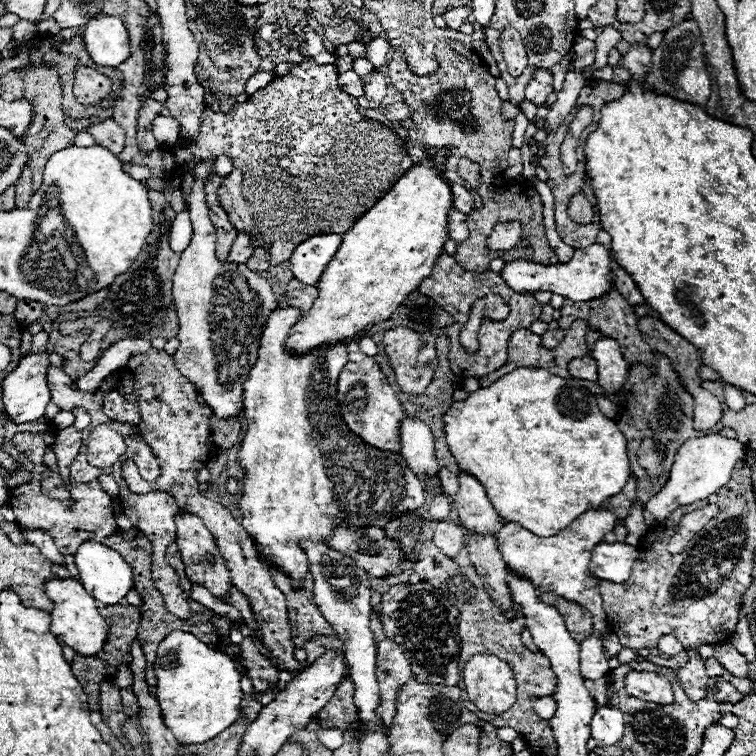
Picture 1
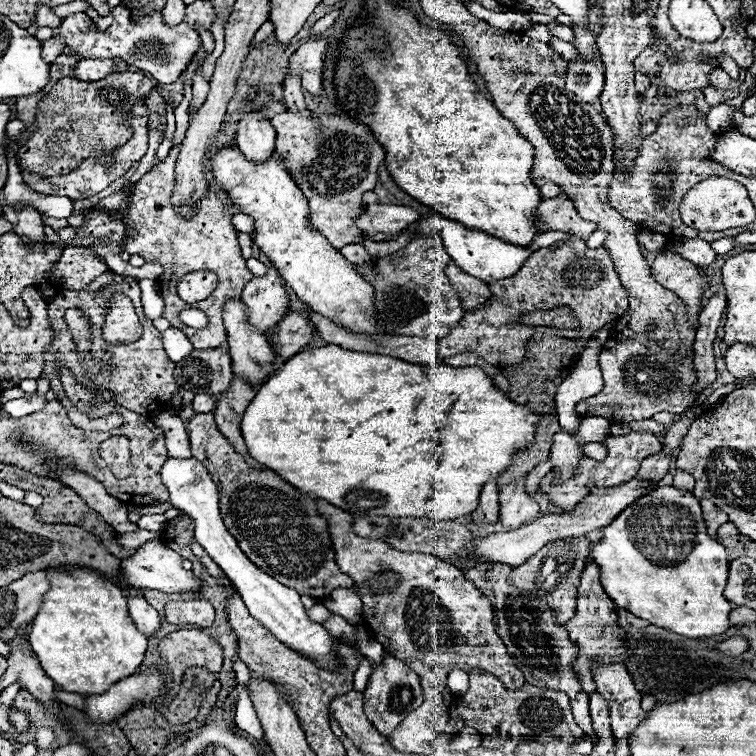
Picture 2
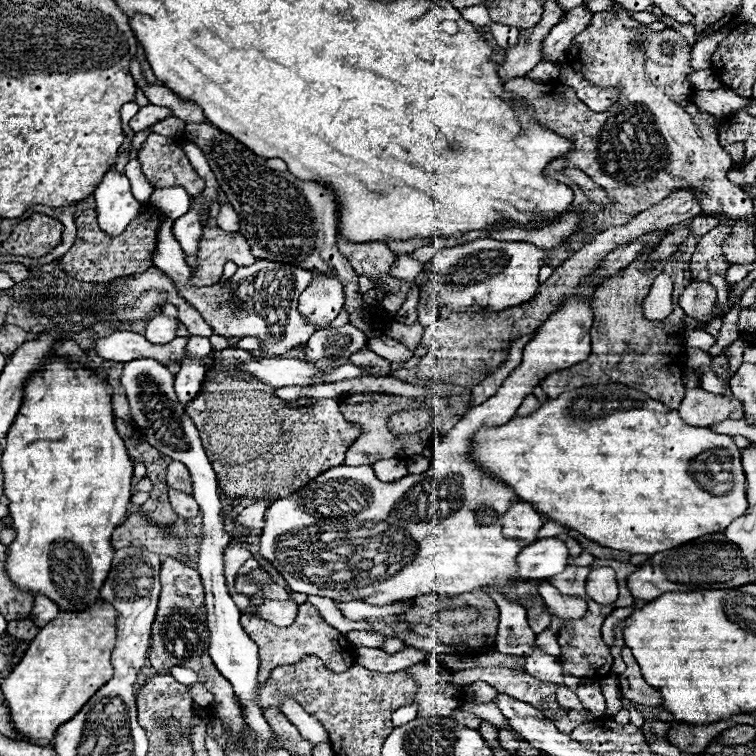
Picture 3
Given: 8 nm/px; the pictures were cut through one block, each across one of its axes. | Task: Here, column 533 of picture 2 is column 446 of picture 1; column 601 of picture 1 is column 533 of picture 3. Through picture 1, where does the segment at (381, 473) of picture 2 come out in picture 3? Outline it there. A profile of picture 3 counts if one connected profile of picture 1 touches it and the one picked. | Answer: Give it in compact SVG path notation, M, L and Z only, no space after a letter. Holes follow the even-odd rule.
M618 382L586 384L582 388L576 388L574 396L572 394L560 394L554 400L542 402L540 408L528 416L514 416L510 422L506 422L502 426L478 428L470 440L470 458L474 460L478 470L490 474L496 480L502 480L506 486L510 486L516 492L518 500L530 502L540 514L548 516L556 524L566 526L570 530L576 530L582 536L590 538L592 542L598 542L600 546L608 546L614 550L626 550L630 554L650 554L652 556L656 552L676 548L678 544L684 544L686 540L694 540L694 538L704 536L704 534L724 532L726 524L730 524L730 520L742 516L748 508L746 492L744 492L746 478L744 478L744 470L740 464L740 450L736 448L736 444L732 442L730 436L716 434L716 432L710 432L708 428L700 428L700 426L688 426L680 418L678 410L668 410L664 404L640 394L634 388L618 384ZM708 488L728 488L728 492L714 494L714 490L708 490Z

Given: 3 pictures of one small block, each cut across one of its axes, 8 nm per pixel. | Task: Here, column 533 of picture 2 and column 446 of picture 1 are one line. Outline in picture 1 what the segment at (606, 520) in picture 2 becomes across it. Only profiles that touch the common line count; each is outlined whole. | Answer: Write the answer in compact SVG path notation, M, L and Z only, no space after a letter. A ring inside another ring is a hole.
M438 522L436 530L434 530L434 544L450 558L454 558L462 548L464 548L464 540L462 540L464 528L460 524L454 522Z

